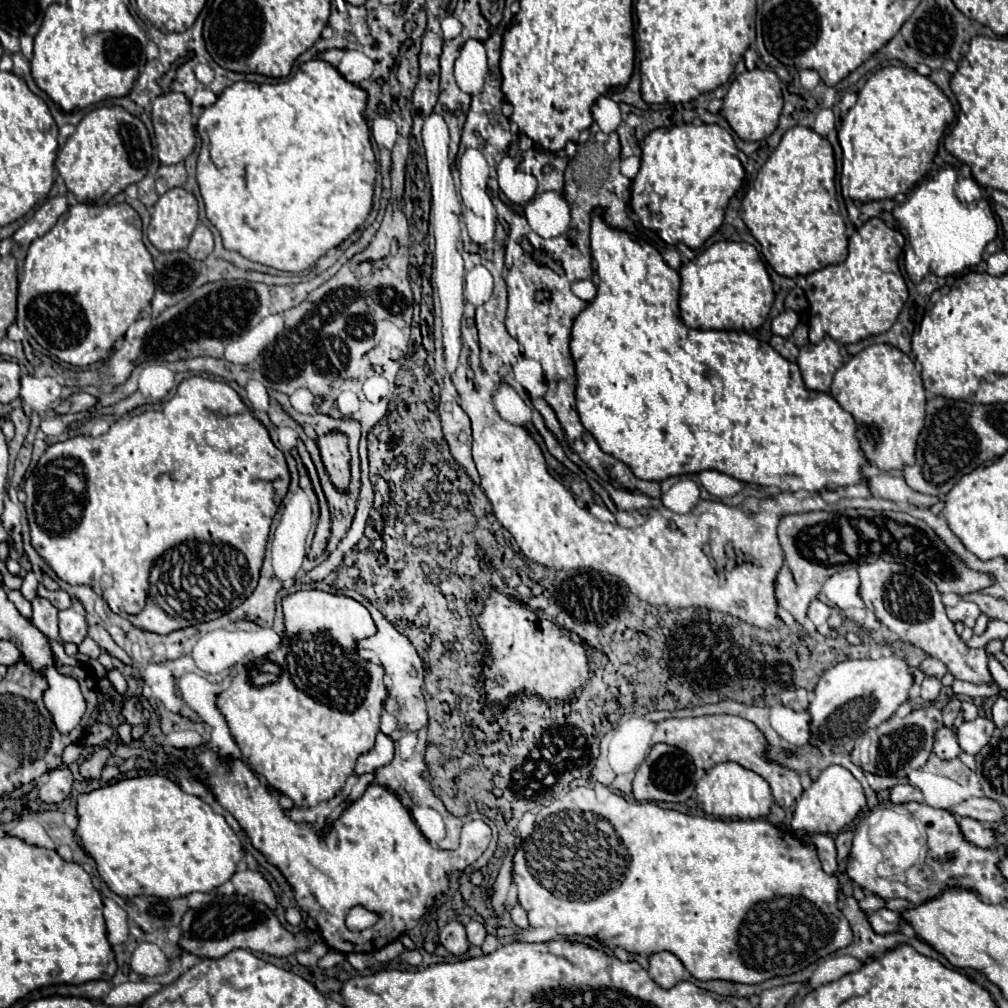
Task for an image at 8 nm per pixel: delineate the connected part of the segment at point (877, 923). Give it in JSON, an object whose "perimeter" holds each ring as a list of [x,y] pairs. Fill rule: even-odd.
{"perimeter":[[[882,908],[878,912],[868,914],[868,920],[870,920],[874,932],[878,932],[878,934],[896,932],[896,930],[900,930],[906,924],[900,912],[894,912],[894,910],[888,910],[888,908]]]}

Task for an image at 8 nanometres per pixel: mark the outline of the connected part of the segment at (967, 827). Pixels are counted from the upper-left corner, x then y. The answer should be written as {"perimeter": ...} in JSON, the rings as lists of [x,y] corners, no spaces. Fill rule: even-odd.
{"perimeter":[[[958,818],[958,822],[960,822],[964,838],[970,840],[972,844],[976,844],[980,848],[990,848],[996,842],[998,832],[988,828],[986,824],[982,824],[978,820],[972,820],[972,818]]]}

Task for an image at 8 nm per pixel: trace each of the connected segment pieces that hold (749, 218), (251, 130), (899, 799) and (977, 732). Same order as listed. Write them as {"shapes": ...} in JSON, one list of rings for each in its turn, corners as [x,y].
{"shapes":[[[[790,128],[756,180],[748,188],[740,218],[760,242],[766,262],[788,278],[806,276],[830,264],[840,264],[848,254],[846,226],[836,200],[836,160],[826,138],[812,128]]],[[[310,60],[310,62],[304,62],[298,74],[286,82],[278,82],[278,84],[236,82],[218,96],[216,104],[208,106],[202,112],[196,124],[198,134],[202,138],[202,148],[197,158],[196,180],[202,192],[204,206],[206,206],[206,218],[220,232],[224,248],[240,252],[244,258],[252,262],[260,262],[282,272],[298,274],[314,266],[320,256],[324,256],[330,248],[336,248],[340,242],[344,242],[350,234],[354,234],[366,222],[370,214],[370,206],[372,206],[374,180],[376,180],[376,158],[370,144],[370,128],[362,116],[366,108],[366,98],[368,94],[360,86],[348,82],[334,66],[330,66],[324,60]]],[[[900,784],[890,790],[892,804],[904,804],[904,802],[922,802],[922,792],[910,784]]],[[[978,716],[978,718],[972,720],[972,722],[964,722],[964,724],[956,730],[960,748],[962,748],[966,754],[978,754],[978,752],[988,744],[994,728],[996,728],[994,722],[992,722],[990,718],[984,718],[984,716]]]]}

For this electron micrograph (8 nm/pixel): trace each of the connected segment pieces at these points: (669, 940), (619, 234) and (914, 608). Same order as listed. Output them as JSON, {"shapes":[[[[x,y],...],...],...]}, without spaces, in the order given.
{"shapes":[[[[590,786],[570,790],[562,800],[554,800],[550,806],[542,808],[538,814],[536,828],[532,836],[528,836],[514,854],[514,872],[518,886],[518,902],[528,912],[530,926],[550,926],[556,928],[562,936],[588,934],[602,940],[606,946],[622,946],[632,954],[654,954],[668,950],[676,954],[684,968],[696,980],[730,980],[742,984],[758,984],[774,976],[794,974],[816,960],[846,948],[852,942],[852,930],[844,914],[838,910],[838,878],[826,874],[820,866],[816,846],[810,836],[796,838],[792,832],[786,832],[768,820],[718,820],[718,818],[702,818],[688,816],[670,808],[660,808],[650,802],[626,802],[620,794],[610,794],[606,800],[600,800]]],[[[596,208],[592,214],[592,234],[590,240],[594,244],[592,260],[594,270],[600,280],[596,298],[576,316],[572,324],[572,336],[570,336],[570,354],[576,368],[576,408],[580,410],[580,422],[582,426],[596,438],[600,448],[622,460],[630,466],[636,478],[642,480],[656,480],[662,482],[670,476],[680,474],[698,474],[702,470],[718,470],[728,476],[734,476],[748,484],[758,486],[778,486],[782,490],[808,490],[808,492],[820,492],[832,484],[836,486],[848,486],[864,482],[860,474],[860,466],[864,464],[864,456],[860,452],[858,440],[854,436],[856,424],[852,414],[840,408],[840,404],[830,394],[810,392],[806,390],[798,364],[784,360],[776,350],[772,350],[768,344],[760,344],[756,338],[752,338],[746,332],[718,332],[718,330],[692,330],[678,318],[678,290],[680,290],[680,276],[674,268],[670,268],[660,252],[650,246],[636,242],[628,232],[620,228],[612,228],[604,222],[602,210]]],[[[876,560],[872,564],[860,564],[860,596],[868,610],[872,610],[892,634],[902,642],[908,642],[926,654],[942,660],[950,674],[958,680],[968,680],[982,684],[992,680],[988,670],[988,656],[984,648],[968,648],[966,642],[956,634],[954,624],[946,616],[944,604],[940,602],[940,592],[928,576],[918,570],[904,568],[904,564]]]]}

